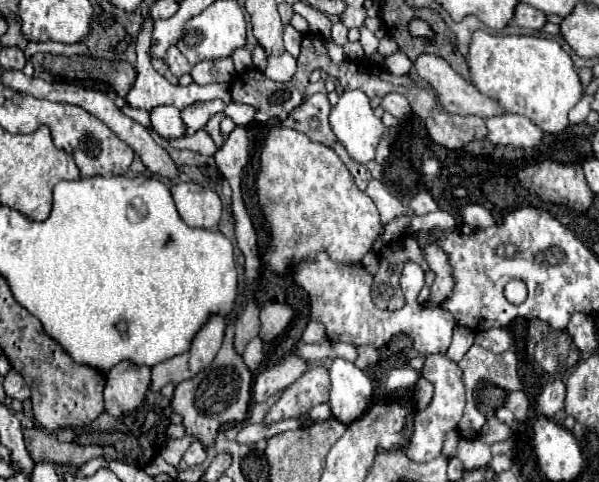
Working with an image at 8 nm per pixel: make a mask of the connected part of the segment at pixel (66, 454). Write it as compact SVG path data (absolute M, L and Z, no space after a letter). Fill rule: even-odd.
M31 428L25 430L25 446L33 458L33 462L53 462L53 464L73 464L83 466L85 462L103 456L101 446L79 446L73 442L59 442L53 434Z

